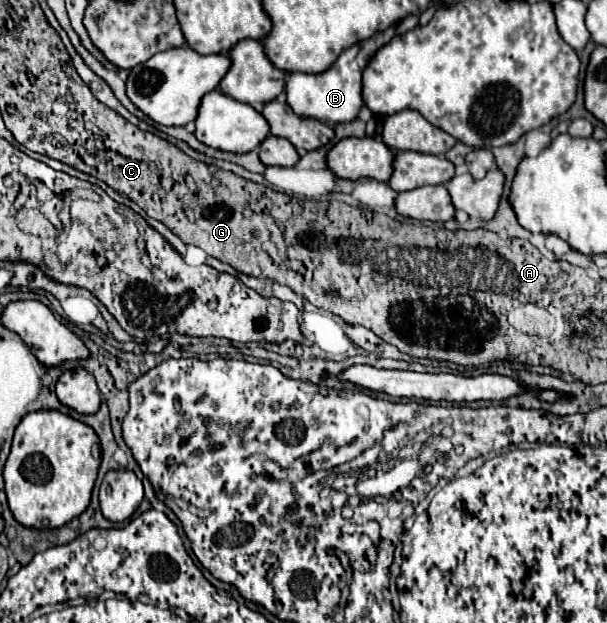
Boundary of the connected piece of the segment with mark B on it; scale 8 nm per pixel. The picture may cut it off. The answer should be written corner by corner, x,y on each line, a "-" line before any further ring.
395,25
377,33
375,37
361,41
359,45
353,45
349,49
345,49
339,59
333,63
331,69
327,69
325,73
319,75
309,75
309,73
291,73
287,77
287,103
289,107
305,119
319,119
319,121
327,121
329,125
337,125
337,123
349,123
359,115
359,109
363,107
363,95
361,95
361,75
367,67
367,63
371,61
371,57
375,55
377,49
381,49
383,45
387,45
391,39
395,37

